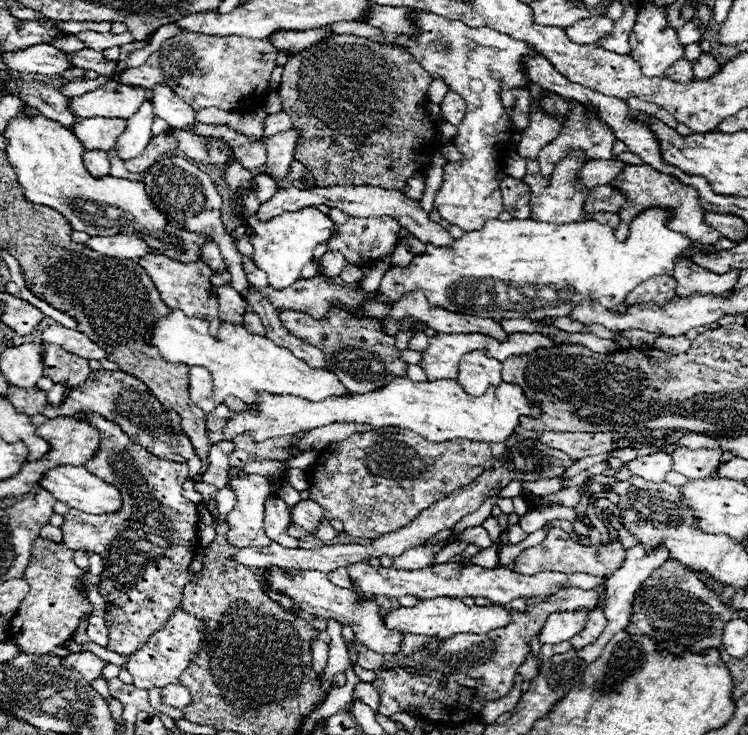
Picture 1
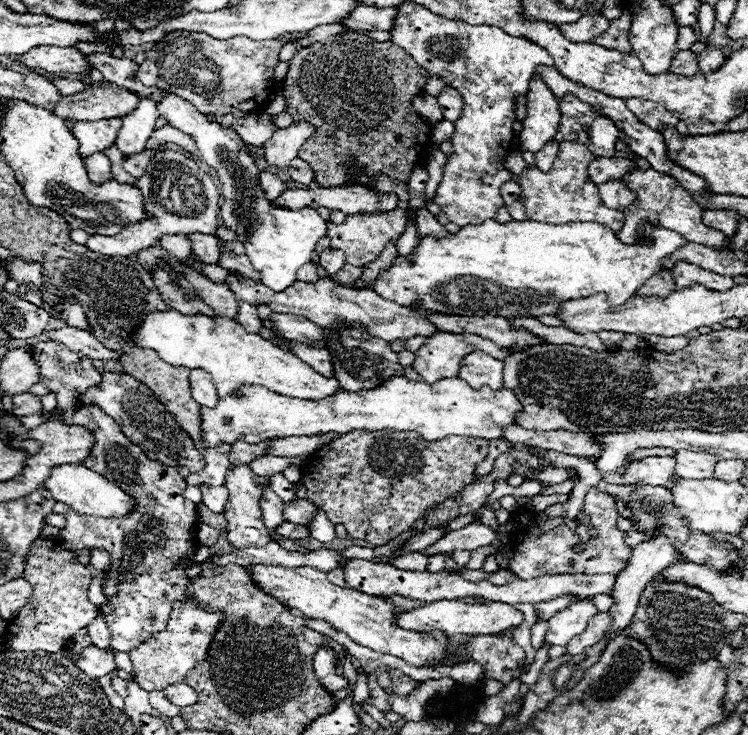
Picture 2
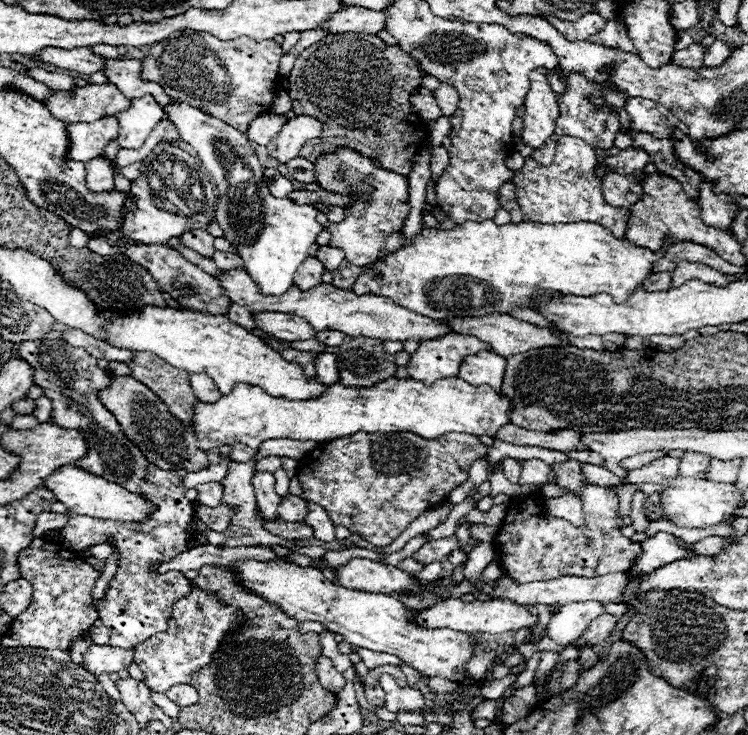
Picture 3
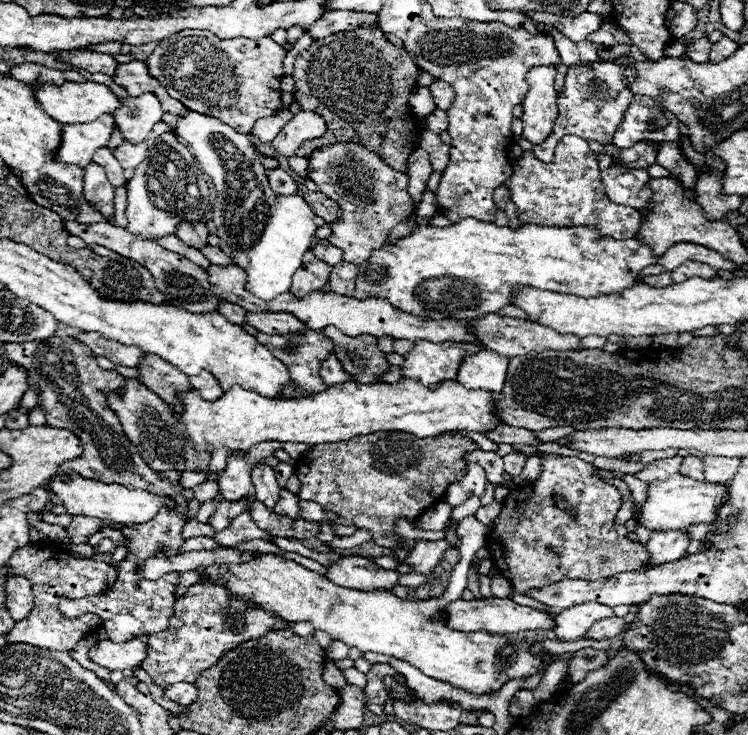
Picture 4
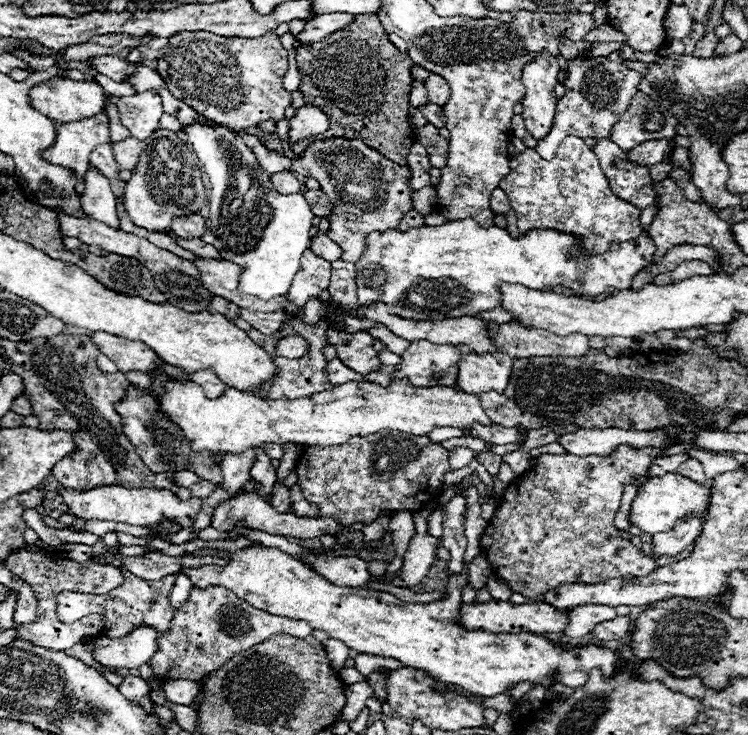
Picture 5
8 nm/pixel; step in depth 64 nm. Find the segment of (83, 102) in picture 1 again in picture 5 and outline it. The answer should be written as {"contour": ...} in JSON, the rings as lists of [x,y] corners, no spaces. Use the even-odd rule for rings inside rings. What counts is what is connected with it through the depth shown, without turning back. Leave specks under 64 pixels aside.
{"contour":[[[62,76],[50,78],[30,90],[30,102],[32,106],[42,112],[44,116],[52,118],[54,122],[66,124],[66,122],[78,122],[82,118],[94,118],[96,114],[104,112],[104,106],[110,104],[110,100],[104,96],[104,88],[98,82],[74,82]]]}

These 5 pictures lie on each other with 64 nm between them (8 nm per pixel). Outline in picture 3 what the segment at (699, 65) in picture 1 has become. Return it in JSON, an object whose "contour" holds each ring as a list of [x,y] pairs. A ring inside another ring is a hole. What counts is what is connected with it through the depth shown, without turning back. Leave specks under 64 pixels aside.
{"contour":[[[716,40],[714,44],[710,44],[710,46],[706,48],[704,66],[706,66],[706,68],[716,68],[716,66],[720,66],[720,64],[730,56],[730,52],[732,52],[732,50],[726,46],[726,42]]]}

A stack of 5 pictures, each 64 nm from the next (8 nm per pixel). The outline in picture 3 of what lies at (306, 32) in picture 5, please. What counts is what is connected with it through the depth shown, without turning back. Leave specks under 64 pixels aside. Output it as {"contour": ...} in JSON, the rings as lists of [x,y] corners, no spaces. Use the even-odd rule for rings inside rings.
{"contour":[[[348,6],[334,14],[320,28],[330,28],[332,32],[368,32],[376,34],[386,28],[386,10],[358,10],[356,6]]]}

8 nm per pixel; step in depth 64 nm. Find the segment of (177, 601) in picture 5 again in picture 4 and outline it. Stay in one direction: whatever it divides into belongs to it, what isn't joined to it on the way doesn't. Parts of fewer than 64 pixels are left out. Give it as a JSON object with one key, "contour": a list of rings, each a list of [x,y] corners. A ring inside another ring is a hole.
{"contour":[[[195,570],[180,573],[180,584],[178,584],[178,596],[182,598],[188,590],[188,586],[199,582],[199,574]]]}

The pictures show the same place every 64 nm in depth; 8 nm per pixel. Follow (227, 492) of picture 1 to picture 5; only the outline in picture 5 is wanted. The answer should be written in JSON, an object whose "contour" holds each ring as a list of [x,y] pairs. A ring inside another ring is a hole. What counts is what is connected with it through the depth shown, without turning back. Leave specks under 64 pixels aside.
{"contour":[[[204,480],[204,482],[200,482],[200,484],[190,486],[190,492],[192,492],[194,498],[202,498],[202,500],[206,500],[216,488],[218,488],[218,486],[214,486],[214,484],[210,484],[210,482]]]}

